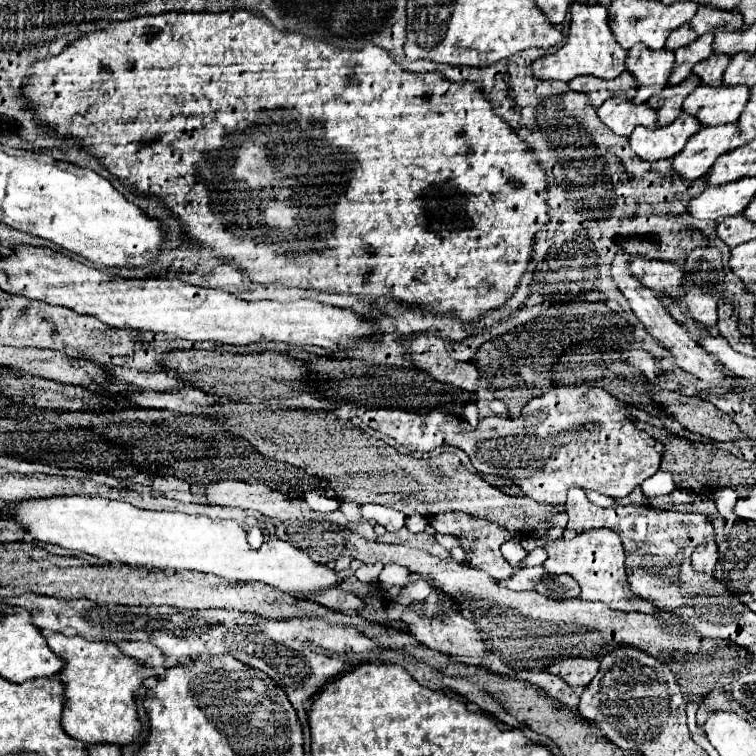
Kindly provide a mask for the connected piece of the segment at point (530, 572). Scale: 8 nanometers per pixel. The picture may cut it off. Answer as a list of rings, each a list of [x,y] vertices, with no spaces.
[[[531,567],[531,569],[517,569],[513,573],[513,577],[509,579],[511,585],[509,589],[513,591],[527,591],[527,589],[535,589],[535,585],[539,583],[539,579],[545,575],[545,569],[539,567]]]

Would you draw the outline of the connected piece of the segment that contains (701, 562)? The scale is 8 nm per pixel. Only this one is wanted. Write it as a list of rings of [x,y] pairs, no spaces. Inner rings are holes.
[[[715,541],[699,545],[695,549],[695,553],[691,555],[691,567],[693,567],[693,571],[713,573],[715,563],[717,563],[717,543]]]

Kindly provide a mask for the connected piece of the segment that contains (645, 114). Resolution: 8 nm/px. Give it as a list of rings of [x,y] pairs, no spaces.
[[[619,93],[601,105],[597,109],[597,115],[613,133],[629,137],[637,125],[657,127],[659,113],[651,109],[647,103],[637,105],[633,103],[633,99]]]

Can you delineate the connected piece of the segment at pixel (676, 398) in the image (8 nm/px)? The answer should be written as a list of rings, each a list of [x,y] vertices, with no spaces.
[[[649,387],[649,393],[655,403],[663,405],[673,419],[677,419],[685,429],[693,433],[701,433],[713,441],[739,441],[741,429],[737,423],[723,411],[719,411],[709,401],[699,397],[687,397],[675,391],[661,391],[657,387]]]

